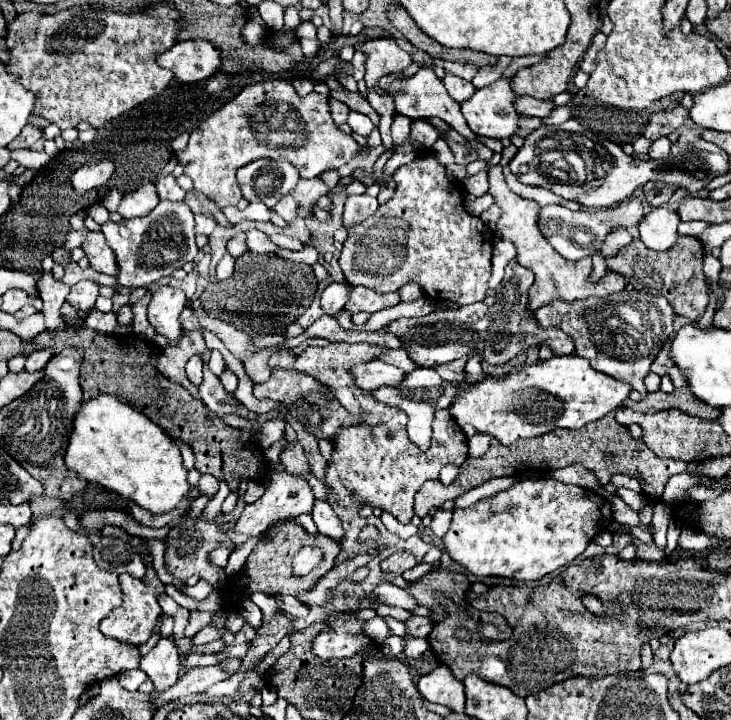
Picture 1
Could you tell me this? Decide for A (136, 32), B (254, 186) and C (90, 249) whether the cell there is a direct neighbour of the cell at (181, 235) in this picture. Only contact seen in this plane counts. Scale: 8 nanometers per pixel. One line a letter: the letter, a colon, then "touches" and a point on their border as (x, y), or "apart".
A: apart
B: apart
C: touches (111, 251)

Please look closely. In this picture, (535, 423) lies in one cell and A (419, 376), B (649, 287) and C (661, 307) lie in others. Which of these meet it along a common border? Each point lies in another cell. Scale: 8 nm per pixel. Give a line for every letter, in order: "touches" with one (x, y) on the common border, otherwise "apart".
A: touches (456, 397)
B: apart
C: touches (603, 373)

